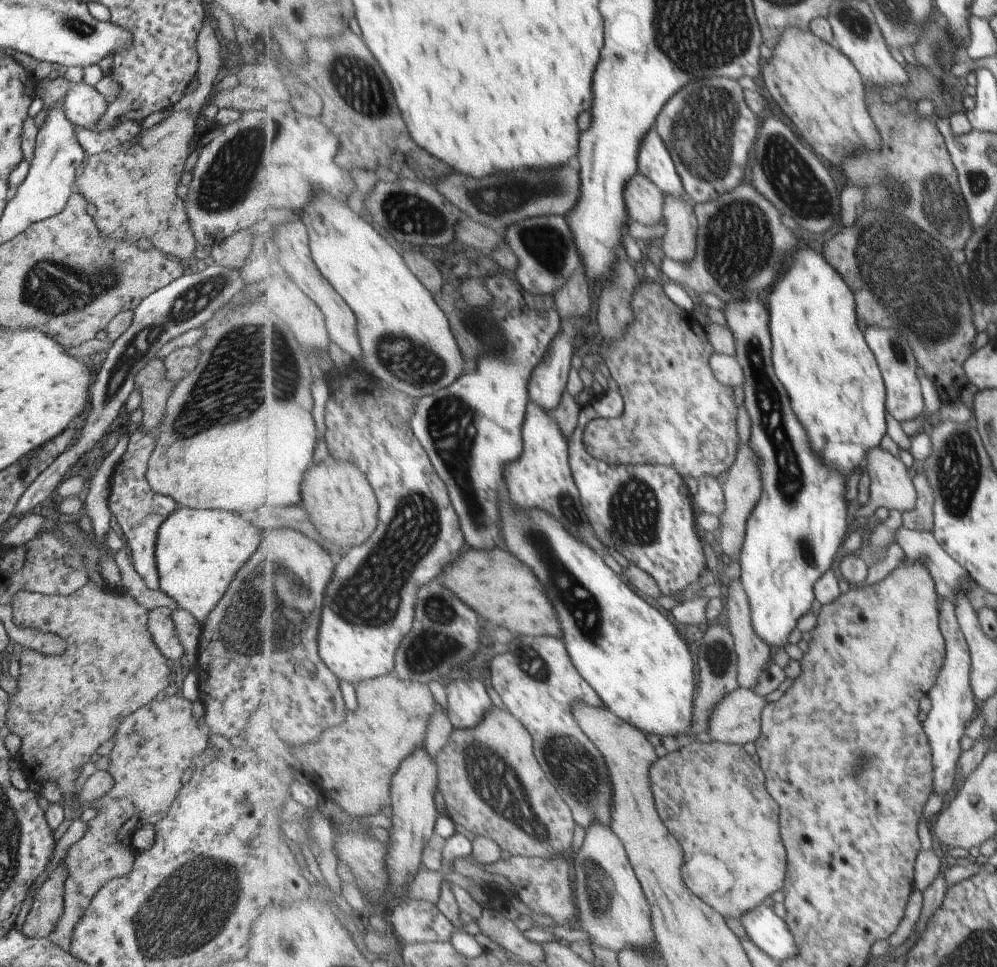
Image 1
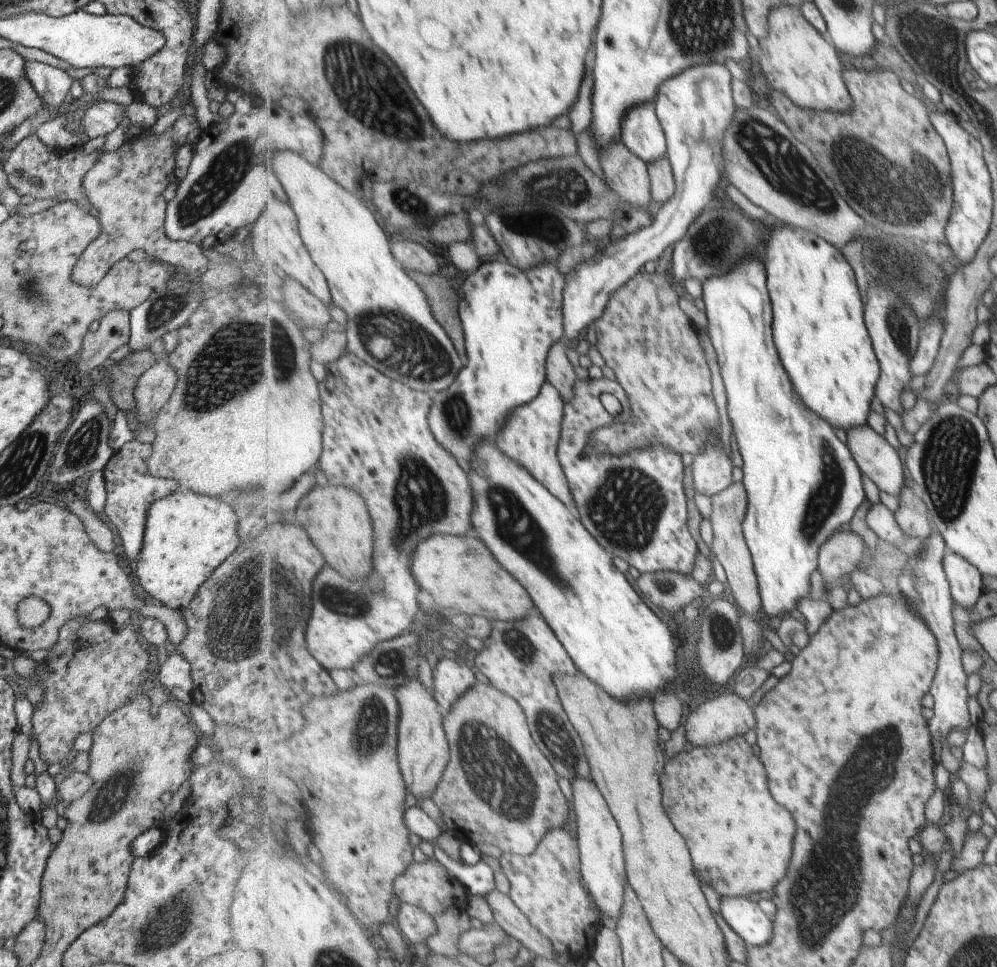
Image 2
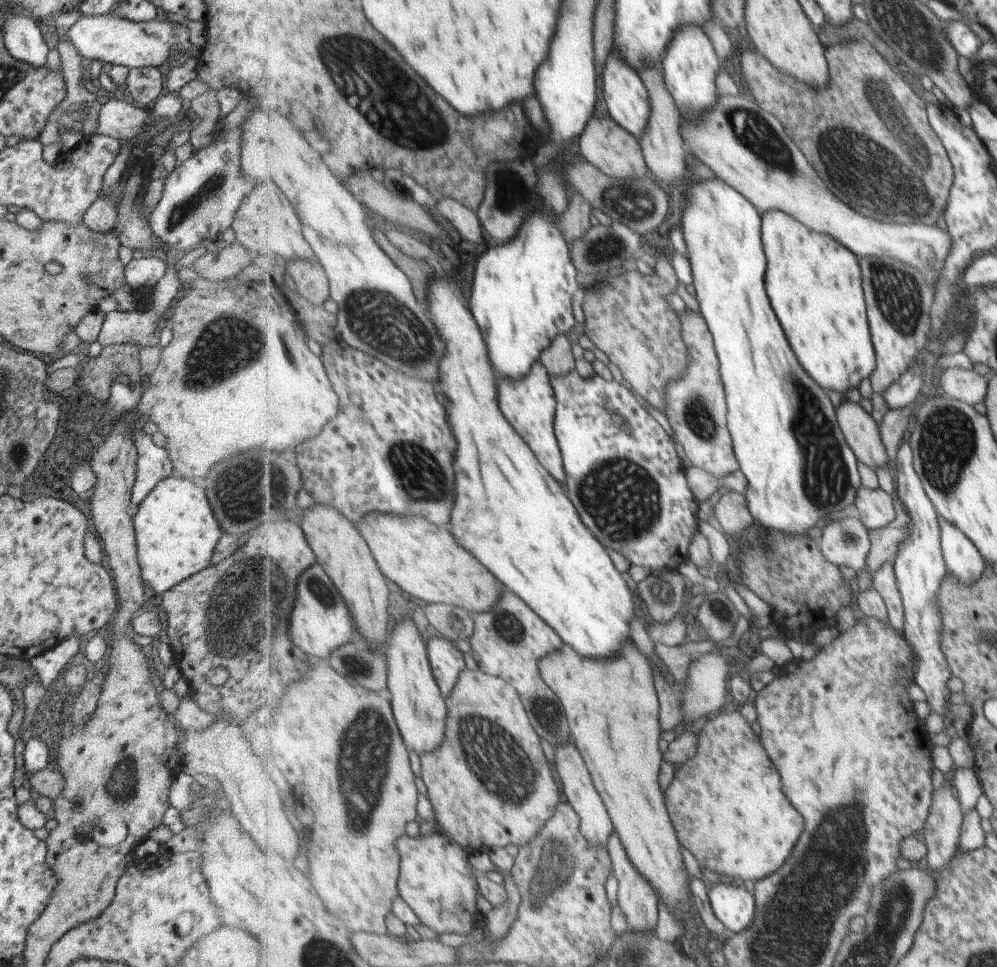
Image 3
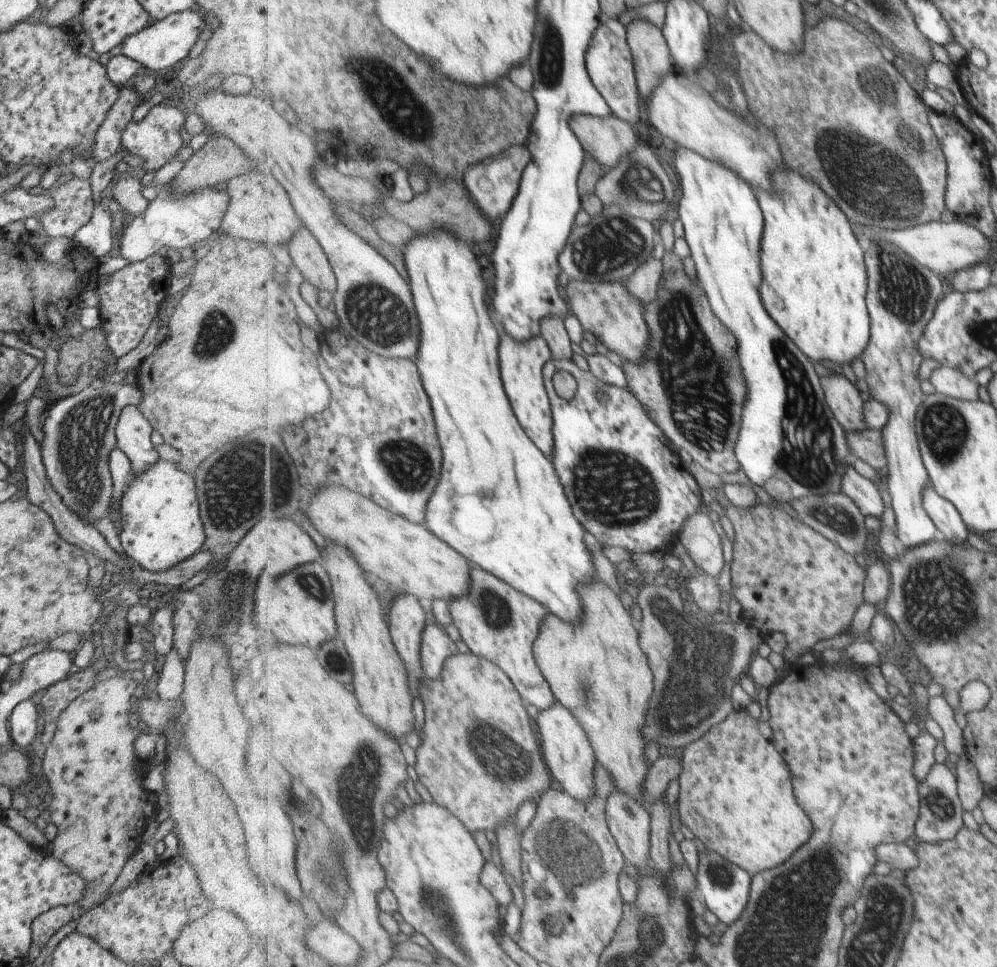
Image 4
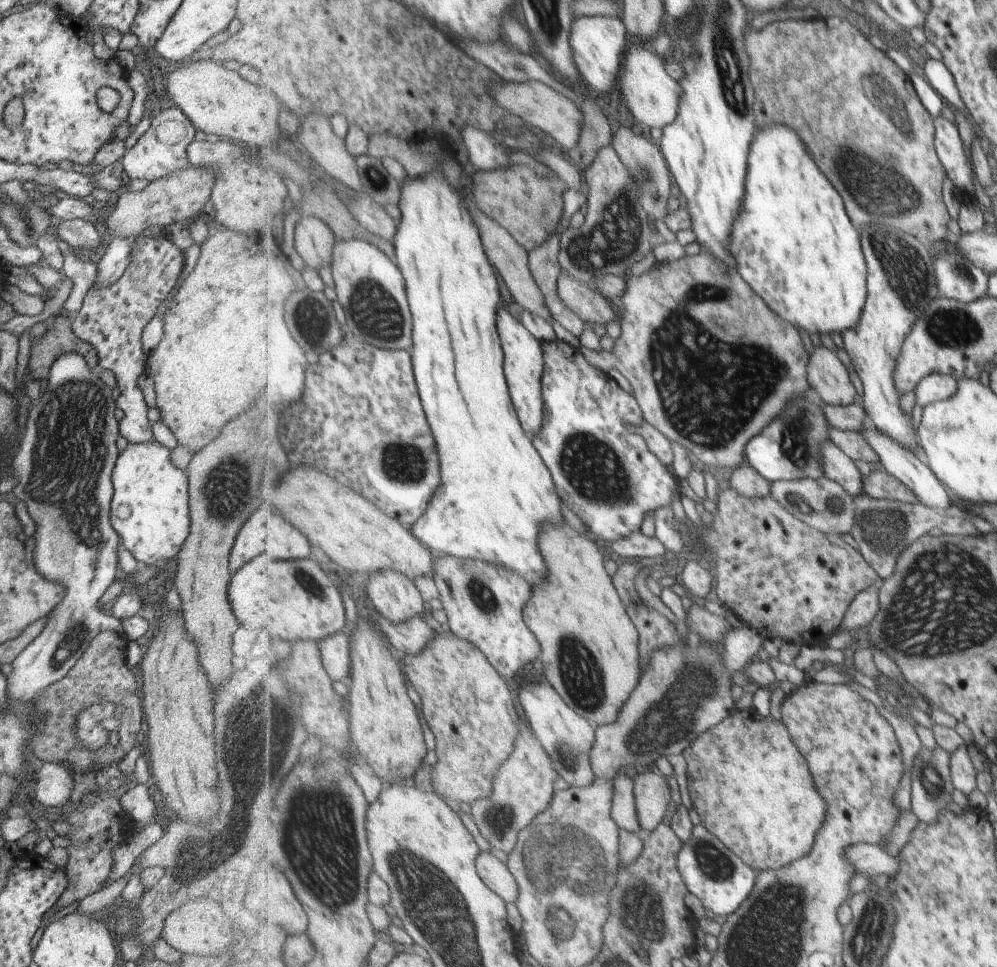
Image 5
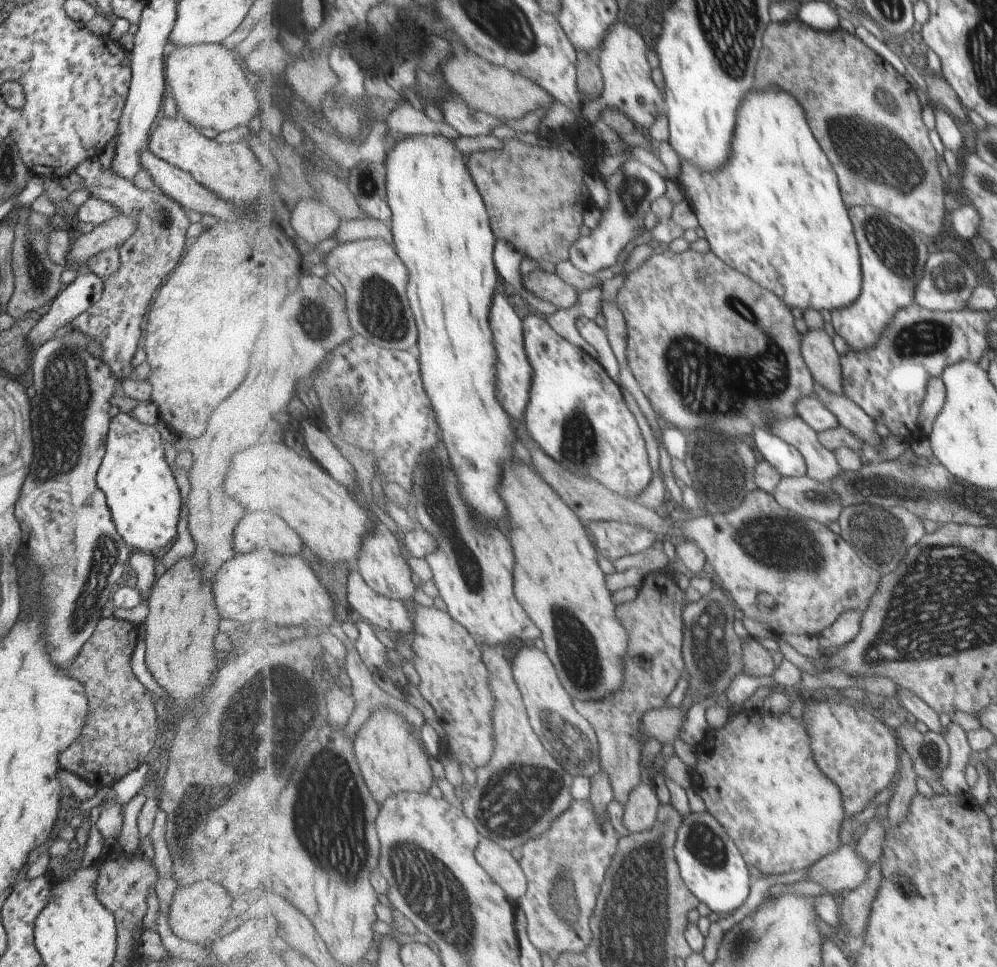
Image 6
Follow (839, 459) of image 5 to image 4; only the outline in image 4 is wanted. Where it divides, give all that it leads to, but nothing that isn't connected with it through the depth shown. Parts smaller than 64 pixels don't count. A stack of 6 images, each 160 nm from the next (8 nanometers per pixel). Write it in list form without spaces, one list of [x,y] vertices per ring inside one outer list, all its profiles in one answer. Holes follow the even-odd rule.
[[[849,465],[842,478],[842,492],[861,509],[865,516],[880,517],[885,512],[883,489],[878,482],[861,476],[854,465]]]

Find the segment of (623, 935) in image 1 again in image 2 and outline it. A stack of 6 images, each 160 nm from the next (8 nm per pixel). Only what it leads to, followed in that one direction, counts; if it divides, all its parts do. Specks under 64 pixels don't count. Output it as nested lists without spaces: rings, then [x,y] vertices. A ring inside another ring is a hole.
[[[575,775],[567,784],[574,812],[576,814],[576,830],[582,858],[582,875],[588,889],[604,912],[605,919],[622,915],[624,905],[625,883],[628,882],[625,848],[622,829],[611,812],[606,798],[595,782],[581,775]]]

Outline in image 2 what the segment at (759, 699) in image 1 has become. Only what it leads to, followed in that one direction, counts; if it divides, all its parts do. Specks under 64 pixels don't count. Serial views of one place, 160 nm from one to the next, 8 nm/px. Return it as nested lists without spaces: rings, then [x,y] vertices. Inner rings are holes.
[[[735,692],[707,700],[696,711],[690,713],[683,722],[686,728],[687,744],[692,748],[714,747],[715,744],[743,735],[751,729],[755,730],[757,719],[754,709],[755,707],[751,707],[748,701]]]

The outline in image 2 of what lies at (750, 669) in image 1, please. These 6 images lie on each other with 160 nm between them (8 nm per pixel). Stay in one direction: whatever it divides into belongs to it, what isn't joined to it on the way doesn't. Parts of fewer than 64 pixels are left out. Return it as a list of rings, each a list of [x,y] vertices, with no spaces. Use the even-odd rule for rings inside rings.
[[[744,481],[733,483],[727,490],[716,494],[711,498],[711,520],[714,528],[714,543],[710,551],[711,555],[723,566],[727,585],[730,587],[734,601],[740,608],[740,627],[744,636],[746,653],[754,654],[761,648],[761,618],[763,612],[760,584],[754,567],[751,549],[744,535],[744,518],[748,509],[748,492]]]

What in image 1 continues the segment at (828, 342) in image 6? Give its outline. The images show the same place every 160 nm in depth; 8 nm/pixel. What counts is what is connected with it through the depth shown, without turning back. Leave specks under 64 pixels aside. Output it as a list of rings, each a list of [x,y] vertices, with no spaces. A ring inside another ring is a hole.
[[[879,445],[867,451],[865,468],[871,480],[870,500],[862,508],[865,518],[871,518],[874,515],[873,512],[877,512],[877,507],[881,508],[881,506],[886,507],[890,512],[895,511],[901,514],[915,508],[918,492],[914,485],[914,478],[911,478],[908,467],[901,458],[893,456],[891,452],[883,450]]]

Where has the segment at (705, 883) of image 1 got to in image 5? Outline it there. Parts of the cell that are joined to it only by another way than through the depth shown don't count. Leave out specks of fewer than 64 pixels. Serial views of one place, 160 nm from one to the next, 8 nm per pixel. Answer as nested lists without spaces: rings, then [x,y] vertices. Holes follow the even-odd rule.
[[[752,708],[734,710],[719,726],[698,736],[683,756],[689,761],[689,794],[701,821],[756,872],[778,871],[814,850],[830,806],[817,790],[809,764],[783,720],[763,717]]]

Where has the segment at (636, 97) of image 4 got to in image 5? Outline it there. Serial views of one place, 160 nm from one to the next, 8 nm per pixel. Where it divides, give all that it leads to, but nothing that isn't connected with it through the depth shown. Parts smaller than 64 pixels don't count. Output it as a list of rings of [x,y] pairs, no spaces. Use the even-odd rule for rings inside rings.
[[[607,15],[575,17],[570,30],[570,43],[574,59],[583,80],[599,94],[611,92],[613,88],[617,88],[622,58],[629,47],[628,37],[629,32],[625,23],[618,17]]]

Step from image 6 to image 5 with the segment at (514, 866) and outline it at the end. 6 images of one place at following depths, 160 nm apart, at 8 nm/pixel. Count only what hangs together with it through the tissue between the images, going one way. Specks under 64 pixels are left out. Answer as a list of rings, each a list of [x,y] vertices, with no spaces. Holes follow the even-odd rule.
[[[483,851],[478,856],[478,873],[482,879],[506,902],[517,904],[521,898],[521,888],[517,875],[509,863],[501,862],[493,852]]]

